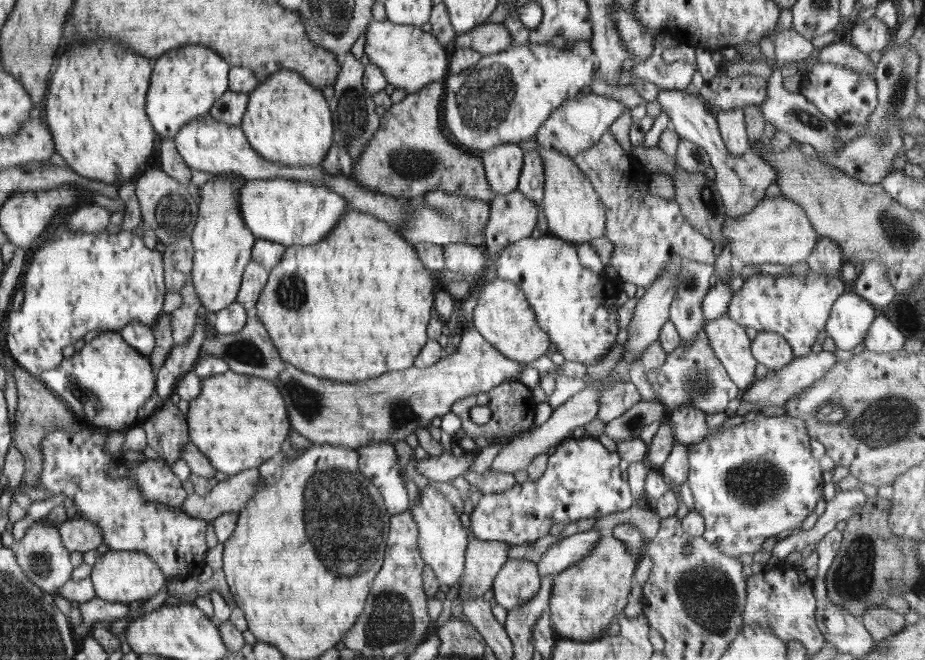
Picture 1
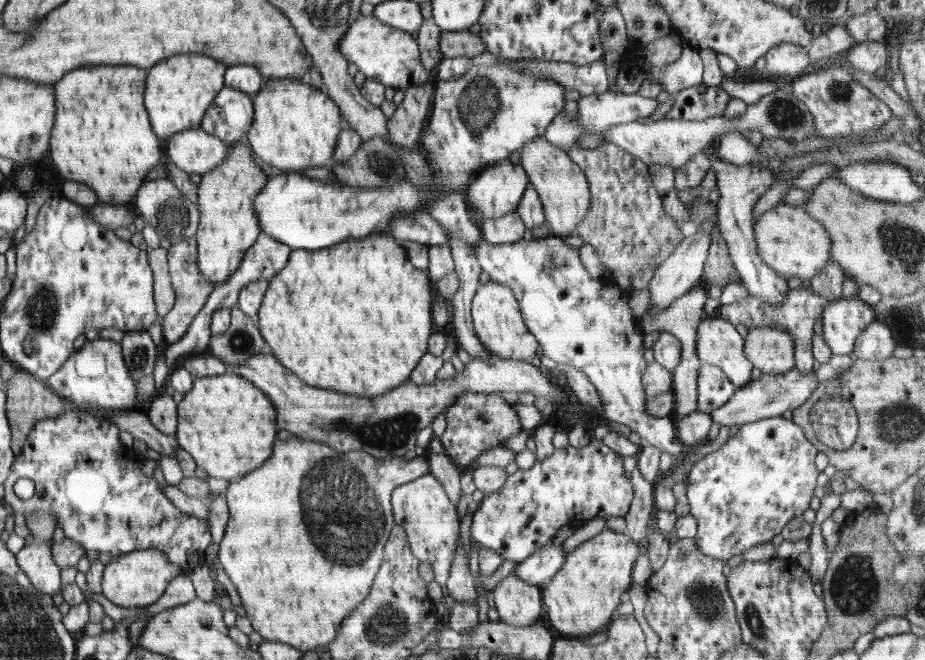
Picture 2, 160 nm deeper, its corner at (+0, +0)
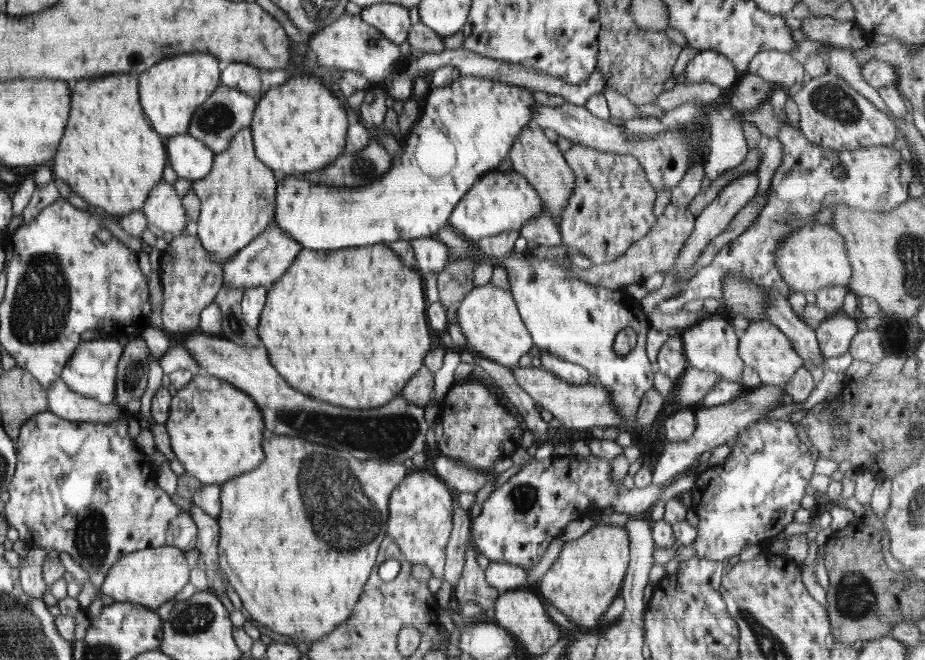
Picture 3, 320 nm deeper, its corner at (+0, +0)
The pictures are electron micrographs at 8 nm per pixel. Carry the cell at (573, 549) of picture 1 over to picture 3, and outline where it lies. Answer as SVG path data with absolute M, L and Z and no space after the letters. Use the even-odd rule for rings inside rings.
M490 561L484 571L486 582L499 592L506 590L527 588L526 573L531 568L524 568L516 564L501 563Z

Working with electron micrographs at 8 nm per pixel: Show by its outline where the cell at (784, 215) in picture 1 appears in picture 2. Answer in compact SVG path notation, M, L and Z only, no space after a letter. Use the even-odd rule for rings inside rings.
M782 202L759 216L754 223L757 254L760 259L780 276L812 280L832 259L832 239L828 231L805 210Z

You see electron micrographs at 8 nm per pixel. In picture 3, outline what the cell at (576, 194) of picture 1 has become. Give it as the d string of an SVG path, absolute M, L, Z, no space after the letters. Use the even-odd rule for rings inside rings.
M533 124L526 126L520 136L516 137L509 156L514 167L513 170L523 174L526 181L540 196L540 200L545 204L550 216L559 221L566 205L572 198L576 179L574 179L574 173L566 163L566 158L557 144L550 142L543 130Z

